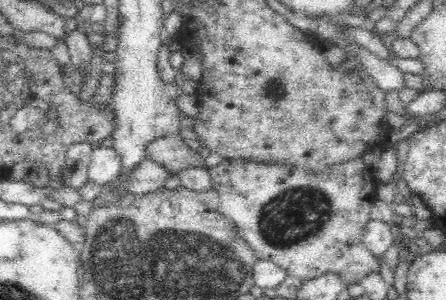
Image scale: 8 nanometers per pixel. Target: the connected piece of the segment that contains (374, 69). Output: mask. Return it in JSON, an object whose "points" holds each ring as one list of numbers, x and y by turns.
{"points":[[348,44,346,51,350,57,359,58,365,72,375,80,375,84,385,91,401,91,405,87,403,72,389,61,383,60,359,44]]}

